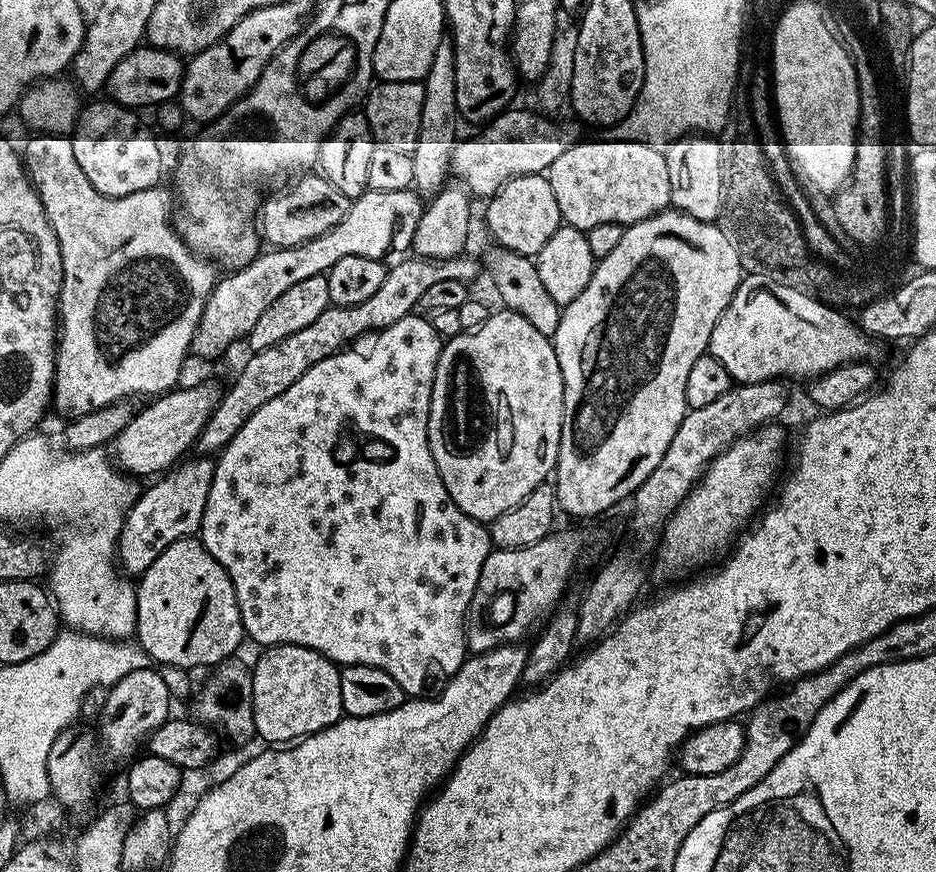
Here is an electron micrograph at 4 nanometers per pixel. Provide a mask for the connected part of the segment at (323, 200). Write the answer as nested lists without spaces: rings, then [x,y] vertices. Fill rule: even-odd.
[[[304,174],[285,192],[276,192],[265,199],[258,209],[258,231],[265,245],[274,248],[293,248],[318,234],[326,234],[342,222],[348,213],[349,201],[335,186],[319,174]],[[304,176],[304,177],[303,177]]]

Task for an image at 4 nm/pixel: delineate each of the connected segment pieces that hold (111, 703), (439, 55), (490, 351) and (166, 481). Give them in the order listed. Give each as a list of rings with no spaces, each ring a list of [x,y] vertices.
[[[155,667],[140,669],[126,674],[121,681],[109,687],[104,700],[104,709],[100,712],[100,736],[104,744],[116,756],[128,756],[135,750],[136,744],[143,745],[157,726],[169,719],[168,686]]]
[[[451,39],[440,41],[438,50],[434,50],[434,62],[430,62],[430,70],[422,81],[424,97],[422,98],[422,122],[418,130],[416,146],[412,149],[414,162],[414,182],[412,188],[421,197],[431,198],[444,187],[450,176],[452,151],[458,139],[456,133],[456,71],[454,70],[454,50]]]
[[[507,310],[499,311],[493,311],[488,320],[482,322],[480,328],[465,330],[460,335],[451,337],[441,347],[432,387],[430,414],[428,415],[428,441],[432,457],[438,466],[438,474],[442,478],[450,498],[458,506],[458,510],[462,510],[470,518],[481,522],[490,522],[494,518],[498,518],[498,514],[506,514],[506,510],[514,510],[514,506],[518,506],[518,502],[522,502],[553,475],[562,434],[562,418],[564,417],[564,383],[553,341],[538,330],[534,330],[534,326],[530,326],[530,322],[526,322],[524,316]]]
[[[185,459],[159,478],[153,479],[149,483],[152,485],[137,495],[128,513],[124,515],[118,545],[118,564],[125,573],[145,572],[150,562],[154,562],[154,558],[166,550],[166,546],[195,537],[199,533],[202,514],[206,510],[206,498],[210,498],[216,460],[196,459],[200,460]]]

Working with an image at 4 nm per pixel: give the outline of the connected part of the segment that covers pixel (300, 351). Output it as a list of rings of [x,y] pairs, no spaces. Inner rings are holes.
[[[412,254],[397,260],[400,261],[389,267],[386,282],[382,282],[382,286],[378,286],[378,291],[371,298],[366,298],[366,302],[358,302],[354,306],[330,306],[322,310],[322,314],[318,314],[318,318],[310,322],[310,326],[290,334],[290,338],[282,338],[282,342],[266,350],[251,353],[247,357],[249,360],[241,366],[236,381],[228,389],[223,389],[218,406],[196,438],[195,451],[200,451],[197,452],[200,454],[219,453],[232,441],[234,434],[242,430],[242,426],[248,421],[250,414],[258,410],[258,406],[266,406],[270,398],[278,398],[282,390],[290,390],[290,386],[294,386],[294,382],[298,382],[298,378],[302,378],[302,374],[306,374],[310,366],[322,362],[322,358],[330,358],[336,352],[345,351],[351,345],[348,344],[351,340],[356,340],[367,332],[381,332],[384,328],[394,326],[394,322],[406,318],[419,305],[422,294],[426,294],[430,286],[449,278],[472,282],[482,272],[481,261],[472,254],[445,260],[424,260],[421,256]]]

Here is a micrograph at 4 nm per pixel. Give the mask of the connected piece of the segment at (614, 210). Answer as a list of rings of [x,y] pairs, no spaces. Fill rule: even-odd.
[[[588,140],[585,144],[569,143],[567,150],[560,154],[547,168],[546,175],[554,199],[558,201],[561,221],[567,227],[587,230],[602,226],[602,222],[615,224],[637,224],[654,214],[665,211],[671,205],[670,170],[666,170],[666,158],[659,147],[643,144],[637,140]]]

